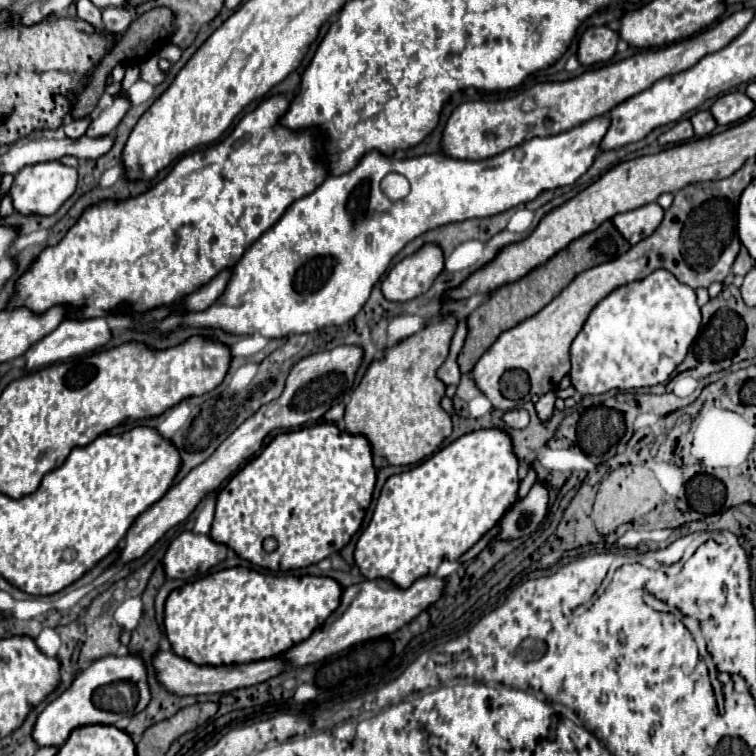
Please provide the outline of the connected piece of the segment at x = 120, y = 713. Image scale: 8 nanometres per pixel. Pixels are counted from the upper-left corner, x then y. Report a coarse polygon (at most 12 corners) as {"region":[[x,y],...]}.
{"region":[[140,654],[104,656],[44,708],[32,736],[74,728],[124,730],[148,706]]}

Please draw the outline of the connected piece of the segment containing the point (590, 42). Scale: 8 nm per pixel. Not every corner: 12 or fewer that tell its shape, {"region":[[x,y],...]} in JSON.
{"region":[[590,26],[580,36],[582,66],[608,62],[618,32]]}

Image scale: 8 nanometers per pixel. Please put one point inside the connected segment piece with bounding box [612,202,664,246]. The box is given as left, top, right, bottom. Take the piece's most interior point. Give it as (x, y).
(636, 225)

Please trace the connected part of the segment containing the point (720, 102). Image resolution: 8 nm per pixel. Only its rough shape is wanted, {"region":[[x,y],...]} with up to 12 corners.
{"region":[[728,92],[710,108],[722,126],[746,118],[754,102],[744,92]]}

